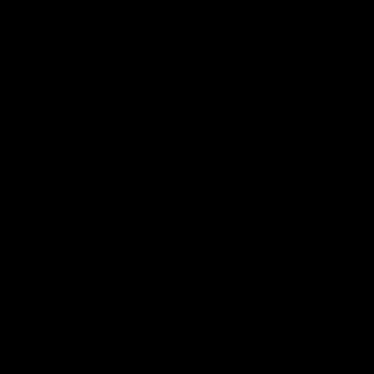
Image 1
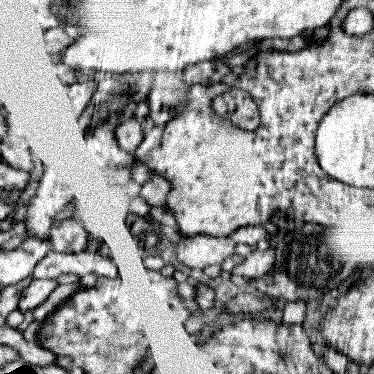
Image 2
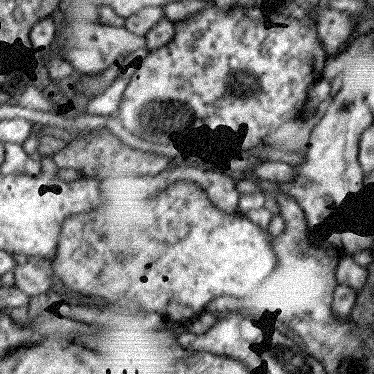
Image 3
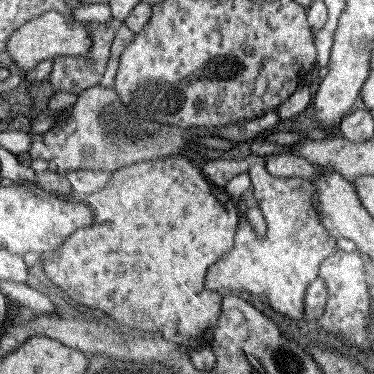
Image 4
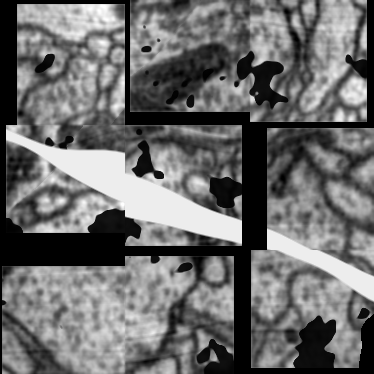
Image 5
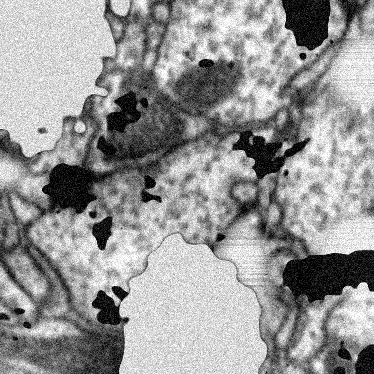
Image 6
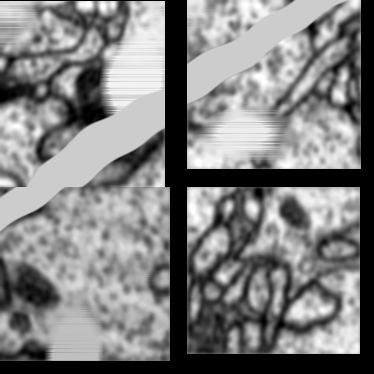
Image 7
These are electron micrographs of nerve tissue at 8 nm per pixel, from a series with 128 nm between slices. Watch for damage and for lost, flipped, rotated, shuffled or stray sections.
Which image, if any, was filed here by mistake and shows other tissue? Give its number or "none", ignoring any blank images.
2

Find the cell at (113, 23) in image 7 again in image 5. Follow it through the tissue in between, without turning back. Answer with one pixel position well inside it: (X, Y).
(109, 75)

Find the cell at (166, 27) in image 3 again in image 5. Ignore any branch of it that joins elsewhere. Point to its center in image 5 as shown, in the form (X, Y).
(120, 53)

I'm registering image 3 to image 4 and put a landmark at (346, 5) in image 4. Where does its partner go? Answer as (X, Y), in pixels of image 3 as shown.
(360, 18)

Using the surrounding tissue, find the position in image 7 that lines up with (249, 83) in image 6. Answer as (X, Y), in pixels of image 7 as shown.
(230, 89)

